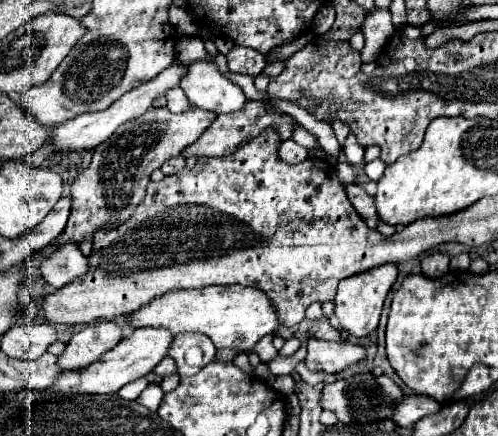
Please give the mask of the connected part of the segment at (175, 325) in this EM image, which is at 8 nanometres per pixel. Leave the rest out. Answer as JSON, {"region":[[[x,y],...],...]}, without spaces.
{"region":[[[212,285],[192,291],[172,291],[152,299],[140,311],[134,311],[126,317],[128,325],[134,329],[140,327],[162,327],[176,333],[194,331],[212,339],[218,349],[230,347],[236,351],[250,351],[264,335],[272,335],[278,329],[278,315],[268,297],[244,285]]]}

